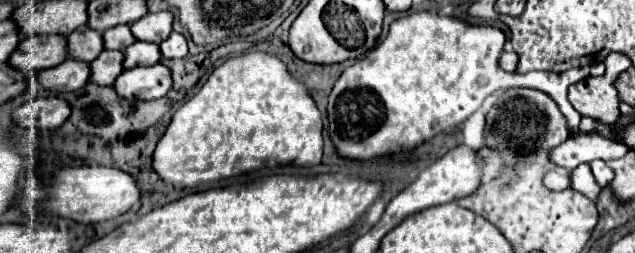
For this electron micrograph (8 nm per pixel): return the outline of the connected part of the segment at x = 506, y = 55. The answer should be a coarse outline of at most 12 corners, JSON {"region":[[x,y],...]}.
{"region":[[503,51],[499,65],[505,71],[515,71],[515,51]]}

